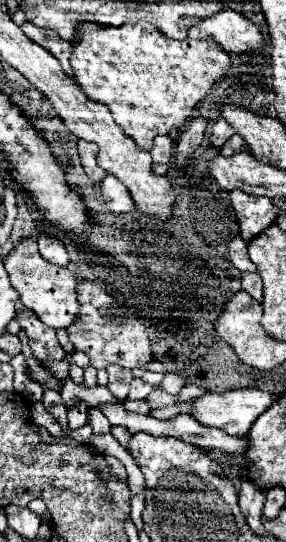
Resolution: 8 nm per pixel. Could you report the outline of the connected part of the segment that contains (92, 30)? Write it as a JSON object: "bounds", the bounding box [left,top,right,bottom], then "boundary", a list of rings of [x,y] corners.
{"bounds":[70,23,230,149],"boundary":[[[84,23],[76,33],[76,41],[72,43],[74,51],[70,55],[70,63],[74,69],[74,79],[80,81],[80,87],[88,93],[90,99],[108,105],[114,115],[114,121],[136,141],[140,149],[150,149],[152,139],[156,135],[168,135],[174,129],[180,129],[190,111],[210,93],[212,85],[228,73],[230,55],[220,49],[212,37],[208,39],[168,39],[160,29],[146,23],[136,25],[96,25]]]}

